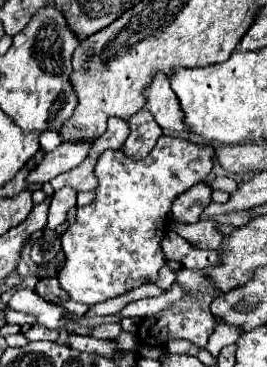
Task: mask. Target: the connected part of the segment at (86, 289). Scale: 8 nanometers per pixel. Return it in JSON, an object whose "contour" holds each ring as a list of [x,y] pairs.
{"contour":[[[160,136],[150,156],[138,162],[130,160],[124,152],[106,150],[98,158],[98,164],[94,170],[98,178],[94,202],[80,208],[76,224],[72,224],[62,234],[62,250],[66,254],[66,262],[58,274],[58,280],[60,280],[60,286],[66,288],[66,292],[70,294],[70,300],[94,306],[110,298],[116,298],[120,294],[126,294],[132,288],[154,282],[158,278],[162,264],[166,264],[166,256],[160,248],[160,242],[166,234],[170,204],[180,192],[202,182],[212,172],[212,158],[214,158],[212,146],[194,144],[190,140],[172,138],[172,136]]]}

